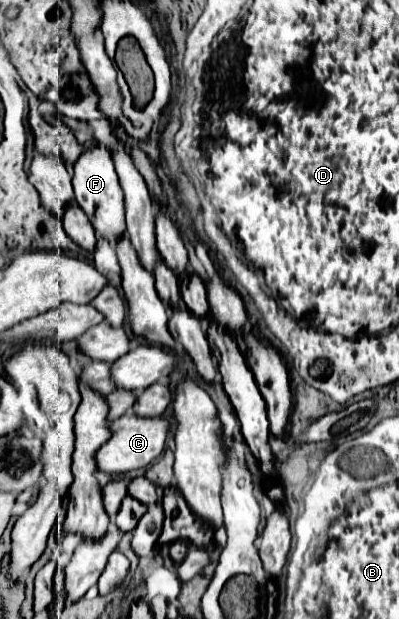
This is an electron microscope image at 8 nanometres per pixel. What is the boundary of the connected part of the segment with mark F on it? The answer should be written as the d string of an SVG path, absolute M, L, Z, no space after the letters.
M92 148L86 154L78 158L74 164L74 196L78 206L84 210L88 220L92 222L98 236L108 240L110 244L116 244L124 232L126 232L126 220L124 220L124 198L122 188L114 170L114 162L108 150L104 148Z

